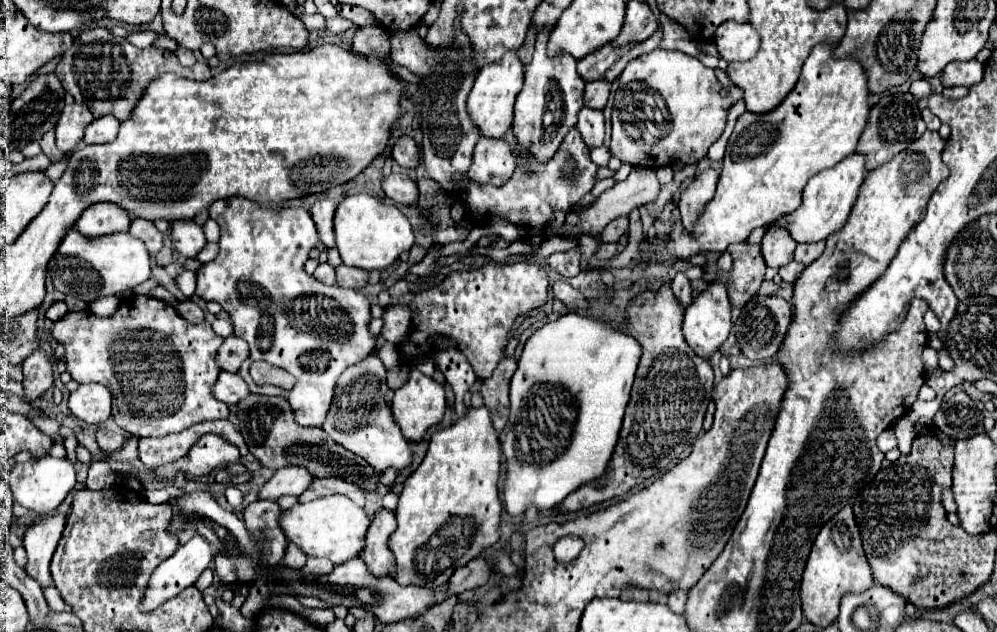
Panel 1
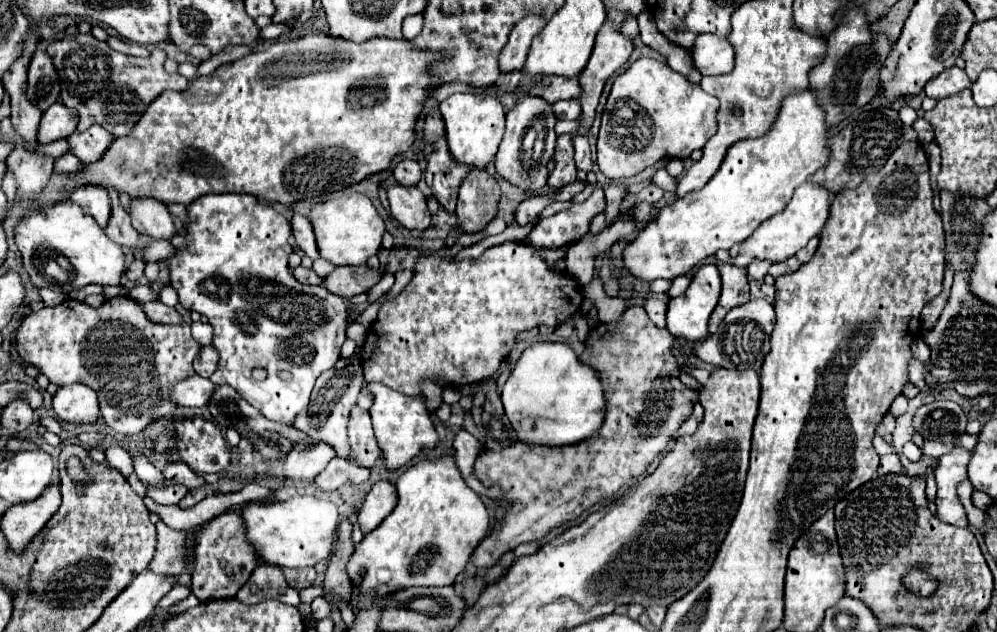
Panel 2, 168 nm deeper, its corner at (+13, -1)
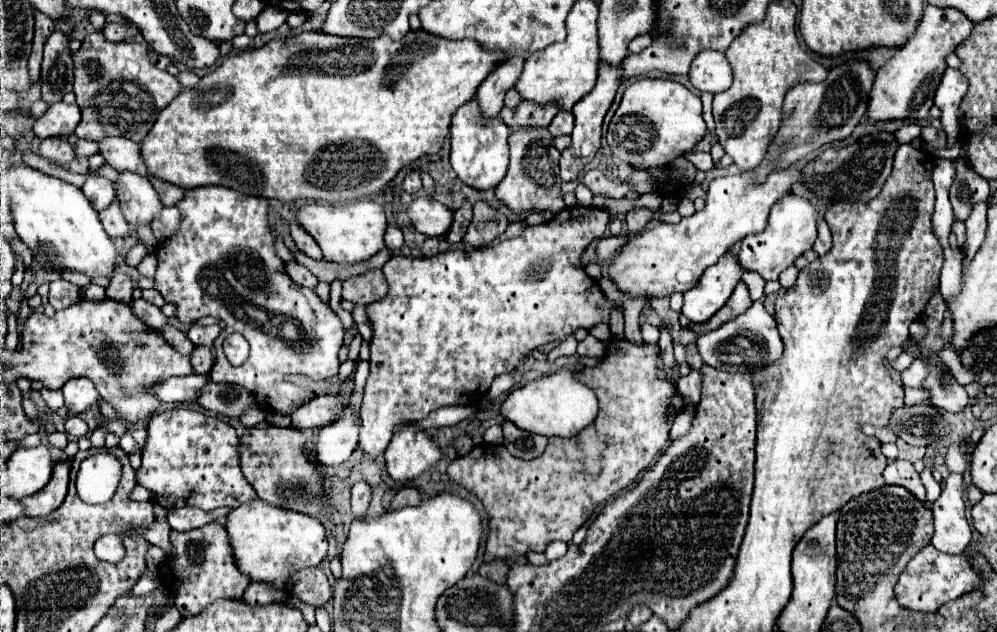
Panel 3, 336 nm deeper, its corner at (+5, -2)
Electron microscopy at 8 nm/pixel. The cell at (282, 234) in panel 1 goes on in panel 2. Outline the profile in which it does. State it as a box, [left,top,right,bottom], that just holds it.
[168,194,348,424]

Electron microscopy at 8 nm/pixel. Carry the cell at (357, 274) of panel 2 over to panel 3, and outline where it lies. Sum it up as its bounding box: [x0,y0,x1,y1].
[342,269,388,305]

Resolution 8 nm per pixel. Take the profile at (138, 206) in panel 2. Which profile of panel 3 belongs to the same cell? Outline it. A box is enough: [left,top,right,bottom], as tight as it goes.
[116,173,164,225]

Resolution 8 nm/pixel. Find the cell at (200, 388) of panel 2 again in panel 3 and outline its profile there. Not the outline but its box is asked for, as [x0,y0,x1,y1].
[154,373,208,403]

